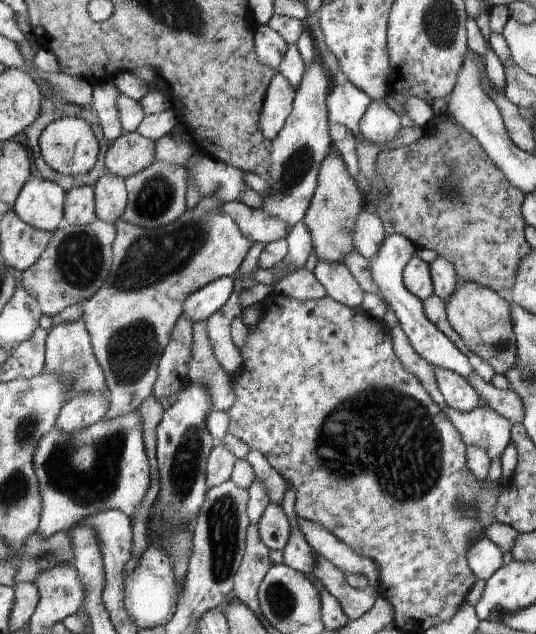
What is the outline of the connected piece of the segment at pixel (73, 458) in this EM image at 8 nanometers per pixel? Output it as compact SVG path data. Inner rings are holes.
M139 410L111 420L101 419L77 432L53 428L37 444L33 468L41 492L41 516L36 533L43 538L70 531L77 522L105 510L121 510L133 522L135 510L141 506L151 484Z

